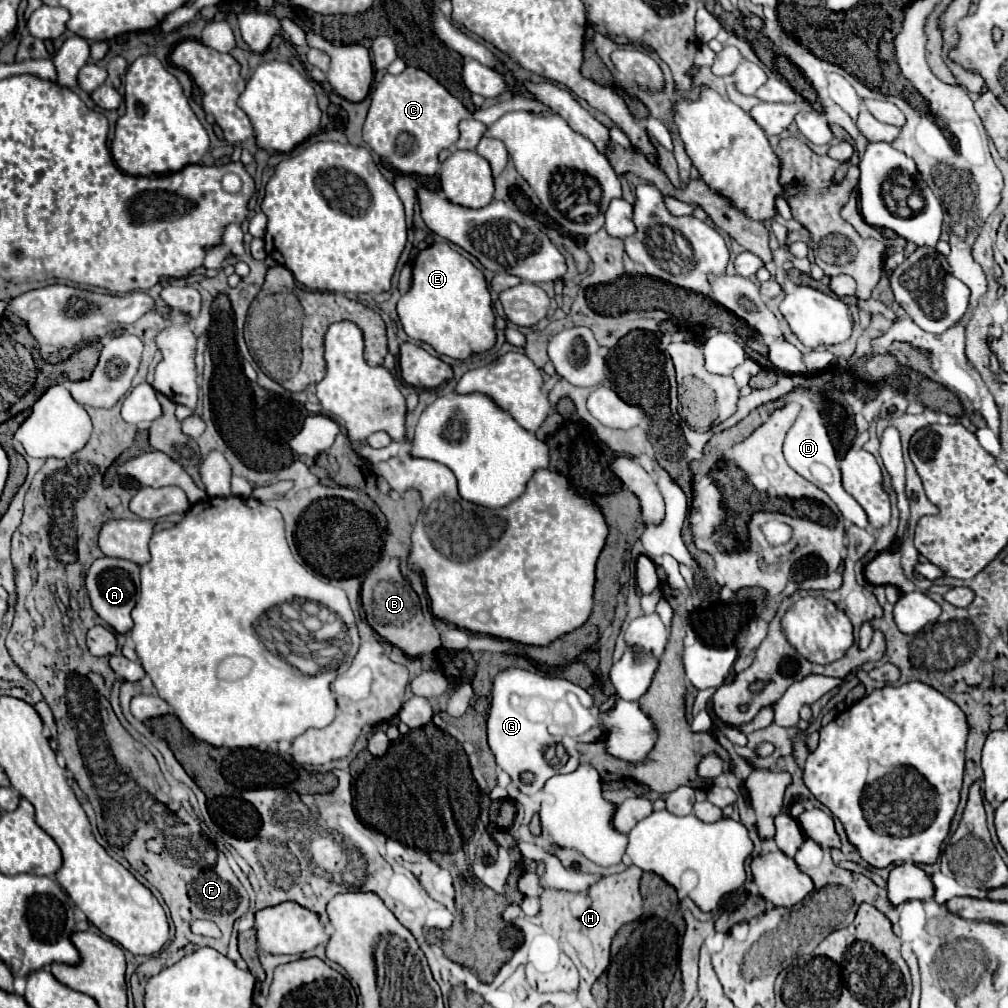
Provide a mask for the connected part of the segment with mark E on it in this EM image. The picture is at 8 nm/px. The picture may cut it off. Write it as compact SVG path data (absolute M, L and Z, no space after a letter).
M433 242L425 250L417 254L413 260L413 284L407 294L401 296L397 304L397 314L405 332L421 342L433 346L439 354L465 360L473 352L489 350L495 344L495 314L491 294L485 282L485 276L479 268L475 268L467 258L455 252L447 242Z

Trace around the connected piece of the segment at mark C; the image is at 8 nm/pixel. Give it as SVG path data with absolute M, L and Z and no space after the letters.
M405 68L405 72L397 76L385 74L371 100L363 126L363 140L385 164L401 174L433 176L439 170L439 152L453 148L459 138L459 122L463 118L477 118L435 78L419 68Z

